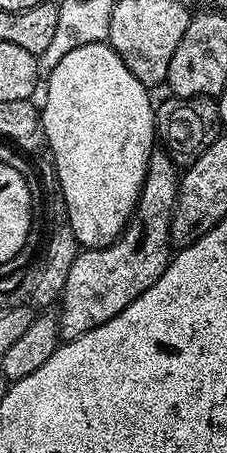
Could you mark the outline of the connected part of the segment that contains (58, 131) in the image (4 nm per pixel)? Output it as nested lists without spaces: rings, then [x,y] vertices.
[[[106,41],[88,43],[84,47],[76,47],[76,51],[68,51],[68,55],[64,55],[64,59],[60,59],[60,63],[56,63],[54,70],[45,78],[44,93],[45,89],[46,102],[41,102],[40,105],[42,130],[48,139],[48,147],[52,151],[56,163],[56,175],[60,179],[62,188],[64,217],[70,220],[67,221],[68,228],[74,232],[82,249],[103,249],[105,245],[111,245],[130,224],[130,216],[134,214],[134,208],[146,178],[148,159],[156,149],[156,109],[152,101],[150,105],[151,90],[142,85],[140,79],[136,79],[136,75],[132,75],[132,71],[128,71],[128,67],[124,67],[124,59],[120,59],[120,55],[116,55],[116,51]]]

